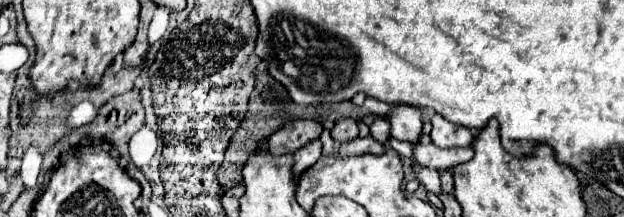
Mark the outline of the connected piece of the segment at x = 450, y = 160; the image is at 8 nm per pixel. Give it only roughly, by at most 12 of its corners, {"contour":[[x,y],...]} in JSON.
{"contour":[[416,146],[414,162],[450,170],[472,158],[472,148]]}

